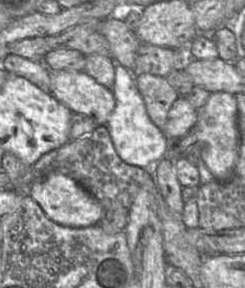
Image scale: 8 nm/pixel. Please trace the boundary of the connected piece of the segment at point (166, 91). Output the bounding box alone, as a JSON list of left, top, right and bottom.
[135,73,180,129]

